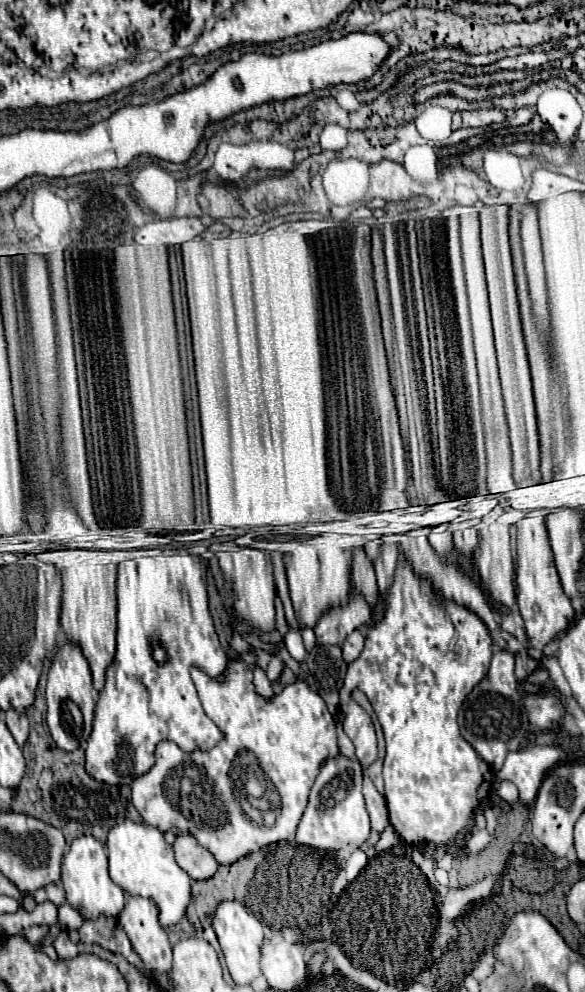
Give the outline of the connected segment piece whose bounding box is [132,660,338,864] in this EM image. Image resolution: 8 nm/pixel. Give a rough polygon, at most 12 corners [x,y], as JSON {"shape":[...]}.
{"shape":[[242,660],[192,668],[224,732],[160,742],[132,804],[220,864],[292,842],[338,752],[302,680],[266,702]]}

